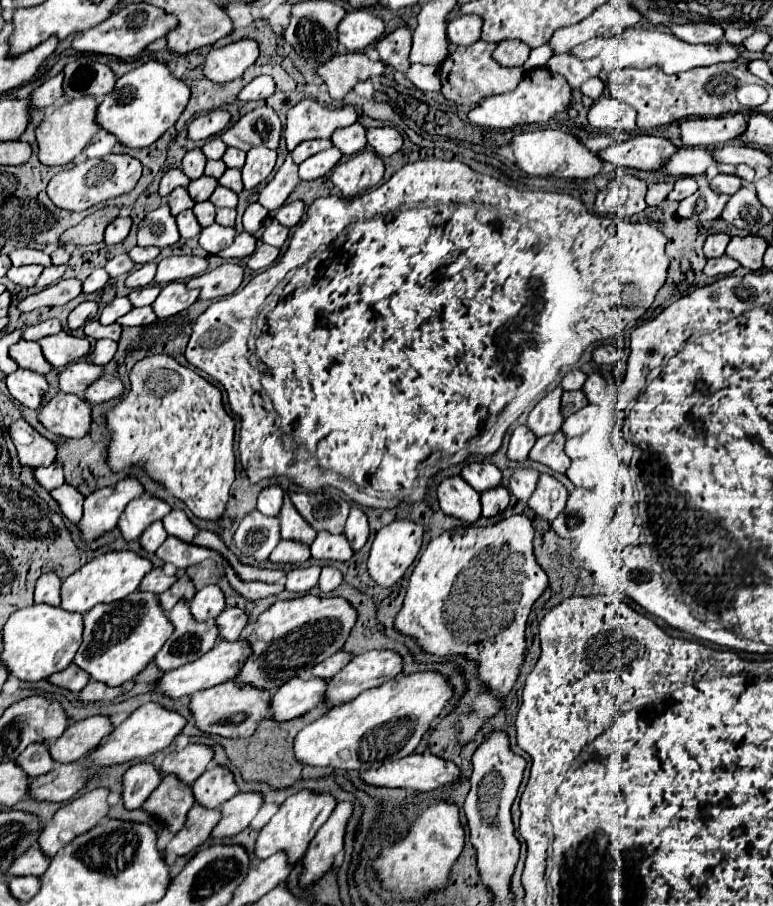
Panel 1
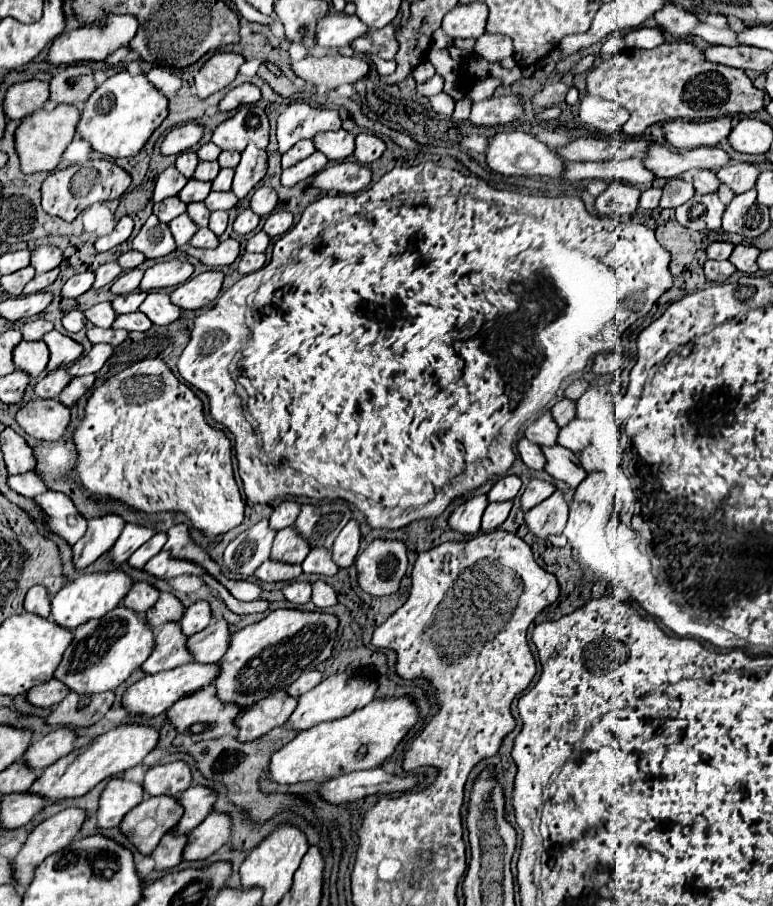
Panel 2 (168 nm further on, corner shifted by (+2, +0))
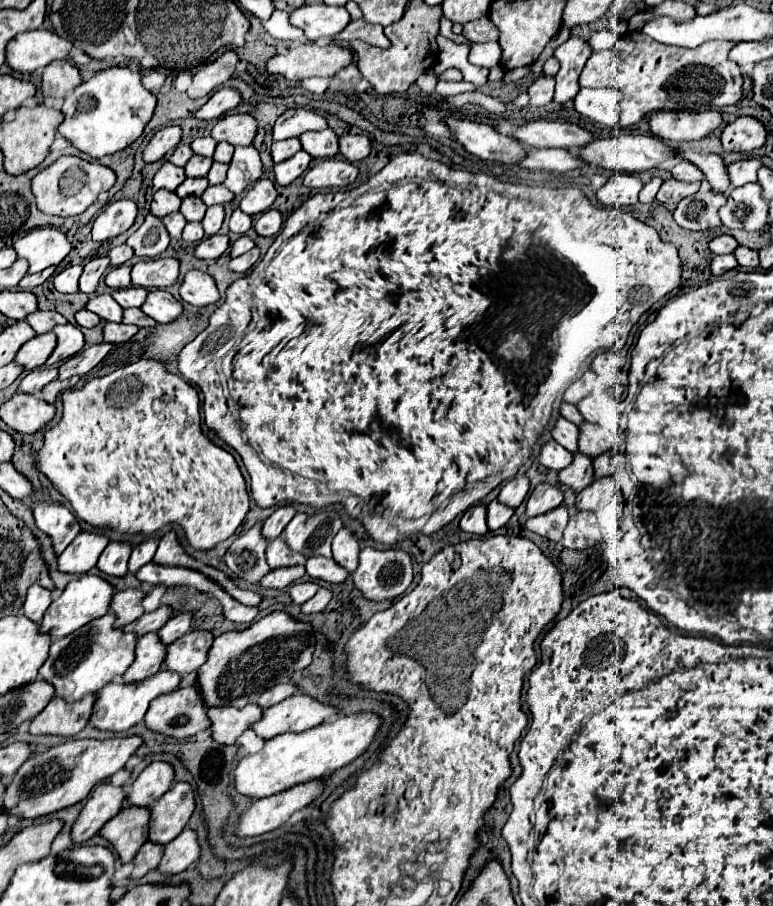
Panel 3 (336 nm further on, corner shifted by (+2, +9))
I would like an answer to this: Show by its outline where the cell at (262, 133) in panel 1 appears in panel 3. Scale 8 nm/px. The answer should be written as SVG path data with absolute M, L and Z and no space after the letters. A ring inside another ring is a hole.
M228 113L214 125L212 137L232 145L250 145L254 131L258 131L258 123L254 123L250 113Z

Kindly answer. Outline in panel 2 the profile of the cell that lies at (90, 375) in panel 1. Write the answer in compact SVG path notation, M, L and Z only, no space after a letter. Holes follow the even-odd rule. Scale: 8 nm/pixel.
M58 368L54 372L48 372L42 380L36 382L34 386L34 394L38 398L58 398L58 394L64 390L64 386L70 382L70 376L66 372L66 368Z

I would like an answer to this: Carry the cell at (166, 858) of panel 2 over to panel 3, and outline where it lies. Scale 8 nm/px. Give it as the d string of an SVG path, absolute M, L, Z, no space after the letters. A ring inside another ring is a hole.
M146 841L146 843L142 845L142 849L138 851L138 855L136 855L138 869L134 869L130 877L132 877L132 879L140 879L140 877L144 877L148 871L156 869L158 863L162 861L162 849L164 849L164 845L154 843L154 841Z

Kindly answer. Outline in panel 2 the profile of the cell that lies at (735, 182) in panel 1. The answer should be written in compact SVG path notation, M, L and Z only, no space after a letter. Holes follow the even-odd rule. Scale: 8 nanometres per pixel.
M700 170L698 174L694 174L692 184L694 184L694 188L696 188L698 194L710 194L710 192L716 192L718 190L720 180L710 170Z

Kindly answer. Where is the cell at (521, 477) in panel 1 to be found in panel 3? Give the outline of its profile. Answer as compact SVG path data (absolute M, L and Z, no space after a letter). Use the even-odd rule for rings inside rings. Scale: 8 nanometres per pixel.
M538 483L526 501L526 517L536 517L562 503L562 489L550 483Z

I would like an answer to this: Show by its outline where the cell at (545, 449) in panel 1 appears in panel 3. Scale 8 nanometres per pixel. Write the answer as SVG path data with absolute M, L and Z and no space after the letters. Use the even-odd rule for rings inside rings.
M574 453L574 459L570 463L570 467L564 467L558 473L560 483L568 485L574 493L582 491L586 485L590 485L590 481L594 479L594 471L592 471L592 459L588 455L582 453Z

